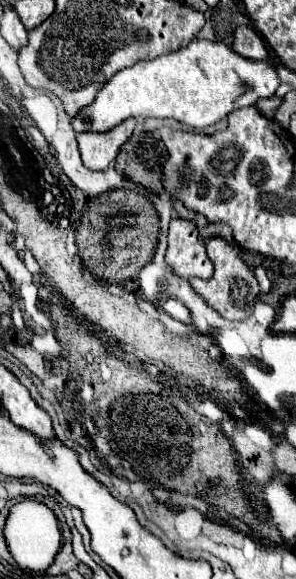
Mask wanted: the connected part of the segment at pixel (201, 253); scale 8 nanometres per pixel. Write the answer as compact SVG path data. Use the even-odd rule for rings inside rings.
M170 220L168 248L164 260L172 268L172 272L184 280L208 280L212 276L212 262L208 262L204 244L196 234L196 226L192 226L192 222L188 220Z

